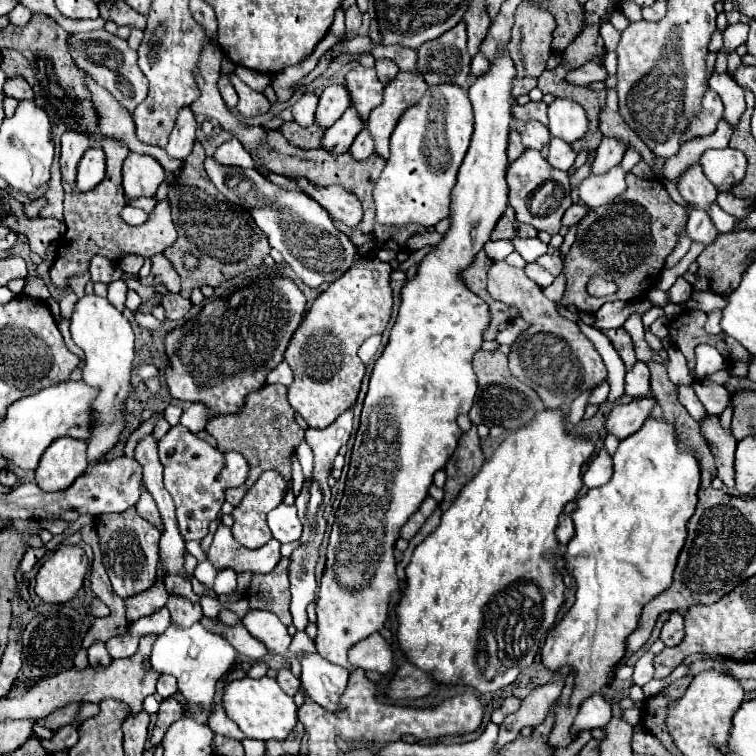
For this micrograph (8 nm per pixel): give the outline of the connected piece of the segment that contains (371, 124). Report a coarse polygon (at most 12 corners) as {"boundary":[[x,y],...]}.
{"boundary":[[399,72],[367,120],[375,154],[389,158],[401,114],[427,92],[419,72]]}

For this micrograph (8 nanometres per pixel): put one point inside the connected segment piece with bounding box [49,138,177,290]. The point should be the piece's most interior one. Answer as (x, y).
(92, 218)

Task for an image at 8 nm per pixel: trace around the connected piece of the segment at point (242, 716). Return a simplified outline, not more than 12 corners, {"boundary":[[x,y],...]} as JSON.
{"boundary":[[233,680],[223,710],[249,738],[285,740],[297,706],[277,680]]}

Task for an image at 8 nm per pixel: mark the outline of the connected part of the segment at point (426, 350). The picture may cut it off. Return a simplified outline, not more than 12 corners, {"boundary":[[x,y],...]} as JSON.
{"boundary":[[513,62],[469,86],[451,226],[401,288],[317,602],[381,630],[395,540],[457,448],[489,306],[461,272],[507,208]]}

